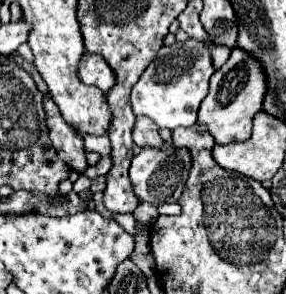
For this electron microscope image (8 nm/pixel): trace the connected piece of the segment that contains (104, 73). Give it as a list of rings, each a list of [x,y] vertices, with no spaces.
[[[84,53],[78,65],[78,79],[86,85],[102,89],[104,93],[114,85],[114,73],[110,65],[106,65],[104,57],[96,53]]]

